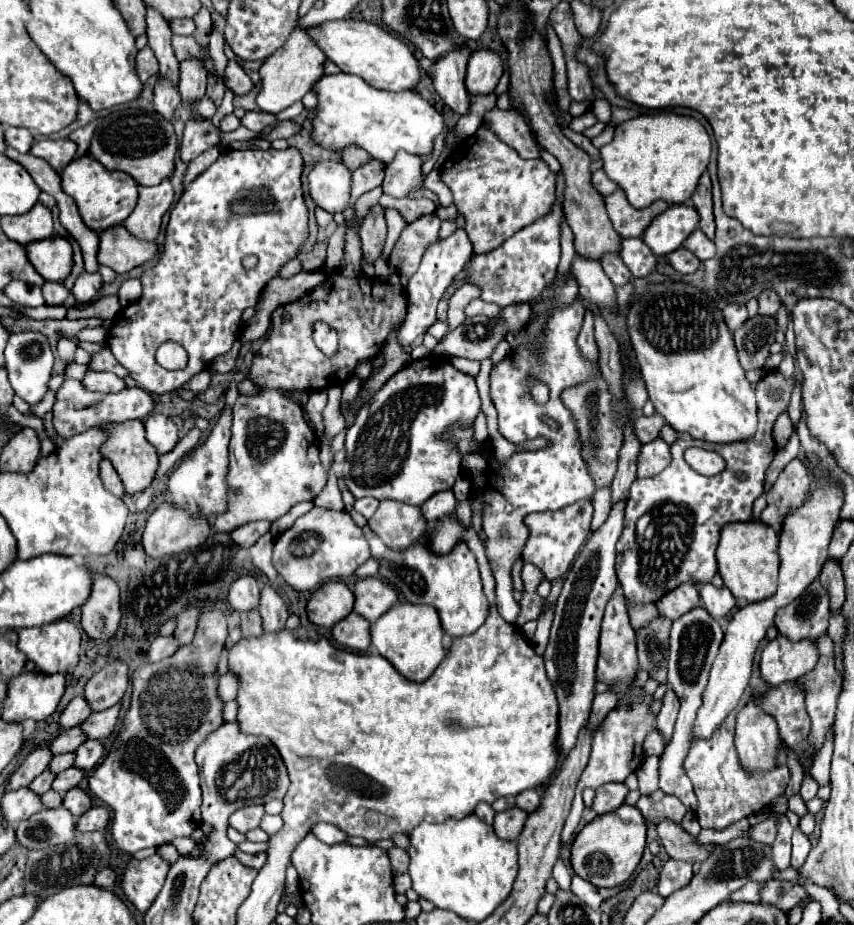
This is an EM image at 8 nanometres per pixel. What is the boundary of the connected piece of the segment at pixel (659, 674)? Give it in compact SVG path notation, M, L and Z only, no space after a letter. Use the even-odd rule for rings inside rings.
M664 616L654 620L650 626L636 632L638 638L638 664L640 670L646 670L650 678L658 684L666 684L668 670L668 638L672 622Z

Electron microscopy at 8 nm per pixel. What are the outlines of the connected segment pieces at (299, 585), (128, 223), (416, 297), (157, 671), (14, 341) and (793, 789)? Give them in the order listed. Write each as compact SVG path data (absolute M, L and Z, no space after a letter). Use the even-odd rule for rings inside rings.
M312 508L308 514L300 516L292 528L288 528L276 538L272 564L276 572L284 578L284 582L294 590L314 592L332 578L354 576L356 570L368 558L370 558L368 542L348 512Z
M162 180L158 186L138 186L138 194L138 204L124 220L124 226L140 240L156 240L162 216L174 200L172 184L170 180Z
M457 227L453 234L444 240L429 246L422 258L422 264L418 272L410 278L410 296L408 296L408 316L404 320L404 326L400 328L398 340L402 346L410 346L420 334L424 334L434 322L436 322L436 306L444 294L444 290L452 284L454 274L458 274L468 258L472 256L472 244L464 229Z
M210 610L200 616L194 640L188 646L178 648L176 654L154 664L140 664L132 674L132 704L126 712L124 726L118 738L102 760L102 764L90 774L90 790L114 812L112 836L120 850L134 854L150 846L170 844L178 836L190 836L200 826L200 784L198 768L194 760L196 748L206 740L210 732L224 724L224 702L218 698L218 658L228 638L226 614L222 610Z
M30 330L20 332L20 334L12 334L8 338L4 354L6 354L8 380L10 380L10 386L16 392L16 396L20 396L30 406L40 404L40 400L48 392L48 380L52 376L52 364L54 364L54 354L50 350L48 338L42 336L40 332L30 332Z
M782 742L782 744L788 748L786 763L790 770L790 780L785 791L785 796L789 799L791 796L800 792L804 771L795 752L785 742Z

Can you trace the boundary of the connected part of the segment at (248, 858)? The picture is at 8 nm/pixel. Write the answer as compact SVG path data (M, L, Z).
M239 849L236 850L234 856L244 864L244 866L250 866L250 868L256 868L256 870L260 870L264 864L266 864L266 854L264 852L260 852L260 854L246 854L246 852L242 852Z

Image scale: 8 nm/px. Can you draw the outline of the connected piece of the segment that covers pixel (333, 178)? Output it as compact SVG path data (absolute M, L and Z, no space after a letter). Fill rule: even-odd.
M318 162L308 174L314 202L330 214L342 214L350 204L350 176L342 162Z

